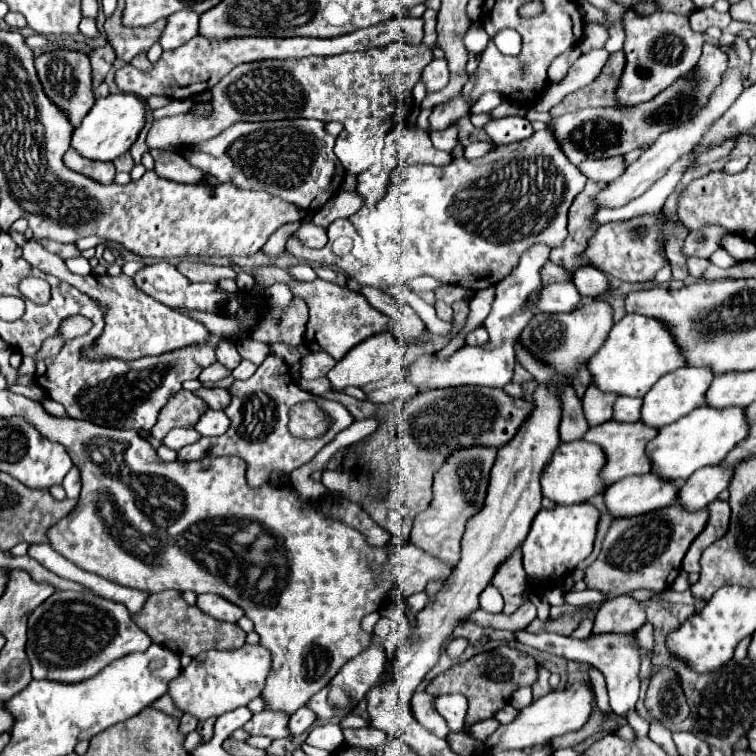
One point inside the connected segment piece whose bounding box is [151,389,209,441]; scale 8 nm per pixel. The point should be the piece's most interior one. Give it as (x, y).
(184, 409)

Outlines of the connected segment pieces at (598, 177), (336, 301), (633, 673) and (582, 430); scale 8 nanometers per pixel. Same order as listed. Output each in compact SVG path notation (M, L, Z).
M609 157L609 159L589 159L589 161L583 161L579 165L579 171L587 177L587 179L593 179L597 183L611 183L615 181L623 171L625 171L625 165L623 165L623 157Z
M259 267L255 271L255 281L261 287L269 287L273 283L285 283L293 297L299 297L307 303L309 307L309 321L307 321L307 331L305 331L305 345L311 351L327 351L331 357L335 357L337 361L345 357L345 353L355 347L357 343L361 343L363 339L381 333L389 327L389 317L383 315L381 311L377 311L375 307L371 307L363 295L343 289L339 285L333 285L329 281L323 279L315 279L315 281L299 281L295 277L291 277L287 271L277 269L277 267Z
M517 629L513 633L515 633L515 639L523 645L529 645L529 647L535 647L539 651L547 651L551 655L559 655L559 657L565 657L565 659L591 663L607 679L607 689L609 689L609 699L611 699L613 713L617 713L619 717L625 717L629 711L635 709L635 703L639 699L639 677L637 677L639 655L637 655L635 647L631 647L631 643L627 643L627 639L623 639L621 633L609 633L609 635L603 635L599 639L571 639L571 637L563 637L563 635L557 635L557 633L533 635L527 629Z
M565 387L561 391L561 401L563 401L563 417L561 417L561 427L559 427L561 441L569 443L569 441L583 439L589 425L585 421L581 401L577 399L573 387Z

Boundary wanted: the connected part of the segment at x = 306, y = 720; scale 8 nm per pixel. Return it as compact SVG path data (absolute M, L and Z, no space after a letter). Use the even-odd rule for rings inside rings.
M301 707L287 723L291 737L297 737L303 731L307 731L313 725L313 721L315 721L315 715L311 715L311 711L307 711L307 707Z

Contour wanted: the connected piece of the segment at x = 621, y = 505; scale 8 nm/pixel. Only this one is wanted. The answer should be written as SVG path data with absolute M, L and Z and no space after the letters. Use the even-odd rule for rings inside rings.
M647 473L635 477L631 475L619 483L613 483L605 489L603 499L611 517L621 519L669 507L675 503L675 495L677 487L673 483L663 483L663 479L655 479Z

